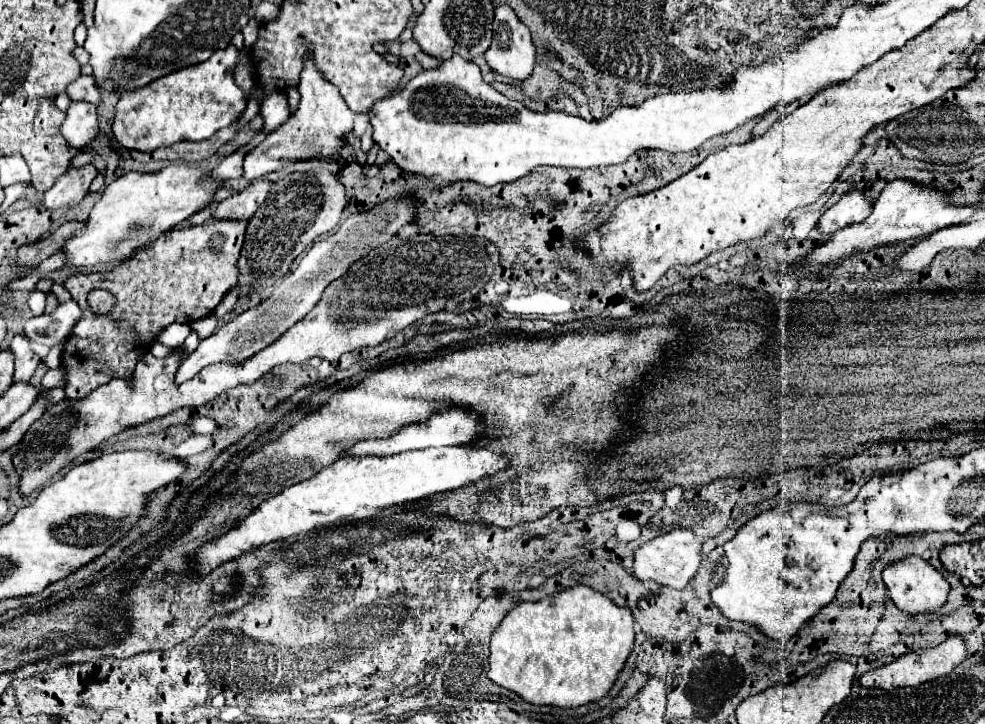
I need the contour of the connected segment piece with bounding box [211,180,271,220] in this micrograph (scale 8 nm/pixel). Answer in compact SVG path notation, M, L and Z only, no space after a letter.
M255 180L251 186L247 186L243 192L221 200L217 208L213 210L211 218L217 220L249 220L253 212L263 204L267 192L271 188L269 180Z

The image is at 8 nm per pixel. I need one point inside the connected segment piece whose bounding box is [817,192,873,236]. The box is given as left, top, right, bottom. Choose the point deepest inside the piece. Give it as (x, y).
(853, 207)

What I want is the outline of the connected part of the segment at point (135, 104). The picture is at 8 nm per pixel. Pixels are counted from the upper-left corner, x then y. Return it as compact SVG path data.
M229 44L227 48L217 50L203 64L187 66L187 70L159 78L151 82L151 86L135 90L135 94L123 94L113 122L113 134L117 142L125 150L153 152L159 146L171 146L181 140L205 140L219 128L233 124L245 110L243 90L233 80L237 56L239 50Z

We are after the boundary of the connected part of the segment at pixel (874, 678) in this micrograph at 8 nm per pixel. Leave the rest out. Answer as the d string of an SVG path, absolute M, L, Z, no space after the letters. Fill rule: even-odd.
M949 636L945 642L941 642L937 648L927 648L927 650L917 650L917 652L909 652L901 658L897 658L891 664L885 664L883 668L865 672L859 678L859 684L863 688L881 688L881 690L895 690L895 688L915 688L919 684L925 684L929 680L935 680L939 676L949 674L955 666L959 666L959 662L963 662L967 656L965 650L965 642L961 640L961 636Z

